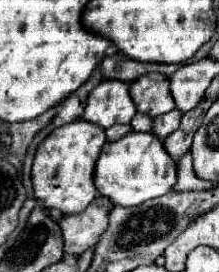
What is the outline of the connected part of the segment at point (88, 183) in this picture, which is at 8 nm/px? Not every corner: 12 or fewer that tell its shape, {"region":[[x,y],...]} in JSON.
{"region":[[55,129],[33,161],[35,197],[63,215],[99,197],[105,129]]}

